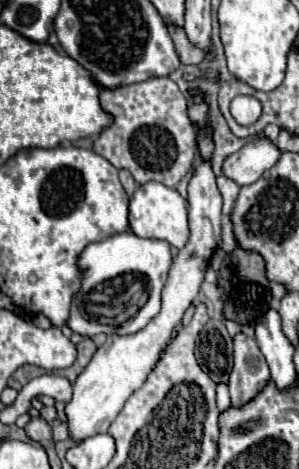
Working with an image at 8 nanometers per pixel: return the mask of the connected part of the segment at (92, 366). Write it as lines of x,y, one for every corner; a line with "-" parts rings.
207,134
197,136
199,154
203,156
203,164
197,168
195,176
189,180
189,242
179,250
179,254
173,260
173,266
169,270
167,284
163,288
163,306
161,312
139,332
129,336
109,336
105,344
97,348
87,368
77,376
73,382
73,398
65,404
65,416
69,424
69,438
75,442
81,442
85,438
97,436
107,432
113,418
121,412
121,406
127,402
127,398
141,388
145,378
151,374
153,366
159,360
161,350
165,348
171,330
175,324
181,322
183,312
189,308
189,304
195,300
199,286
205,276
207,262
217,248
219,234
221,234
221,194
215,186
215,174
211,172
211,164
207,158
213,152
213,144

